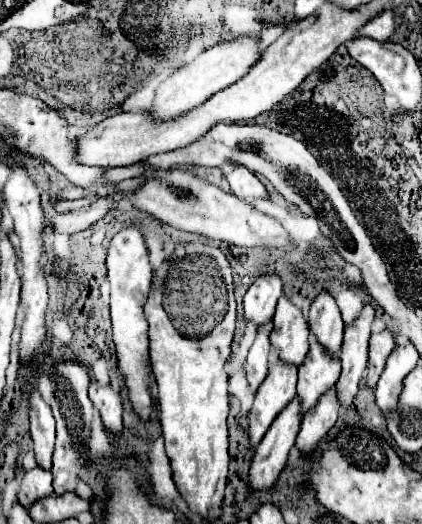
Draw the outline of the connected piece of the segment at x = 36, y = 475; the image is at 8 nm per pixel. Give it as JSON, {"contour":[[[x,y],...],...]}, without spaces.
{"contour":[[[36,466],[28,472],[24,472],[20,488],[22,490],[18,492],[18,502],[24,508],[28,508],[34,500],[40,500],[42,496],[52,494],[52,472]]]}

